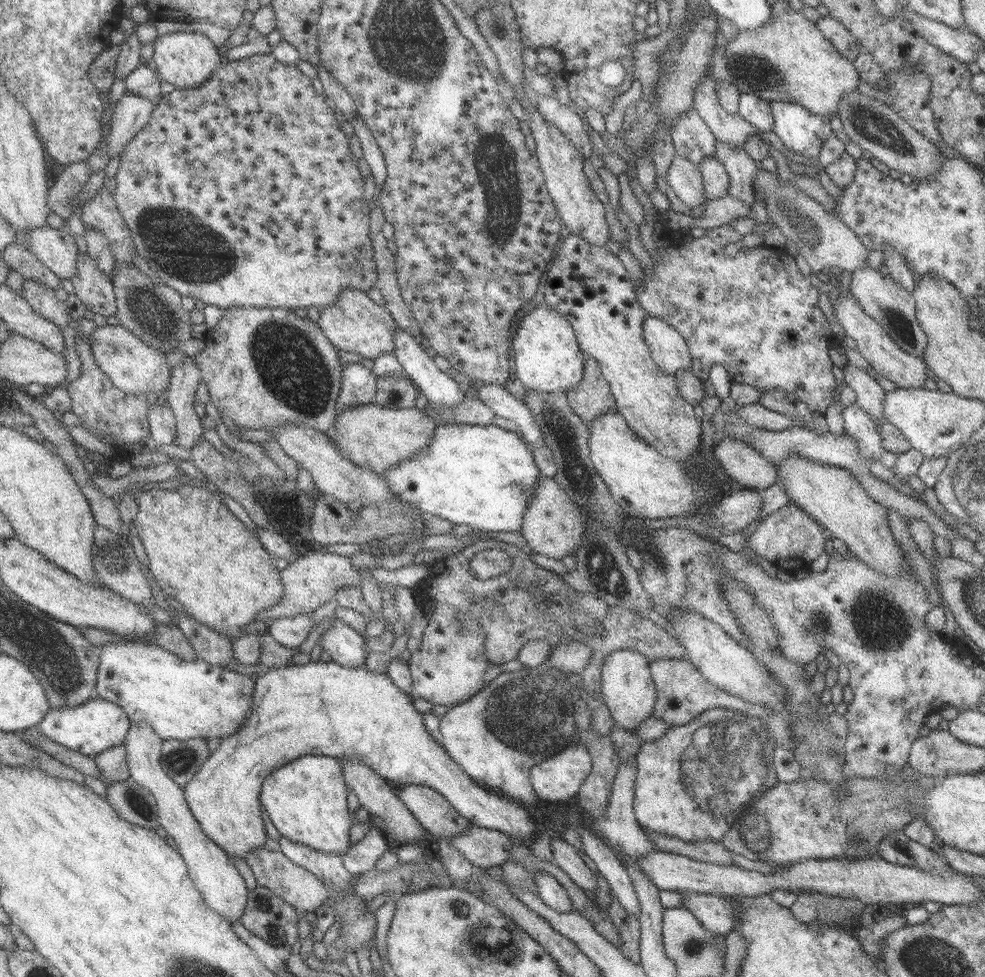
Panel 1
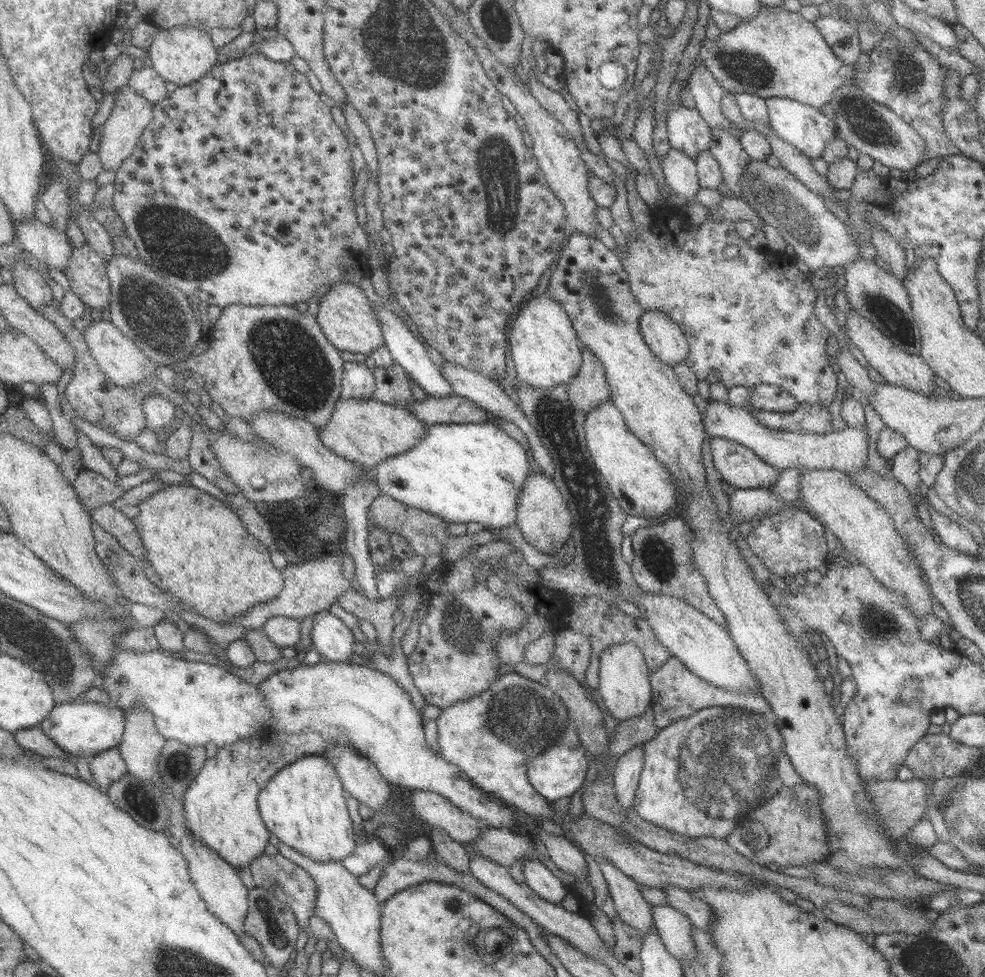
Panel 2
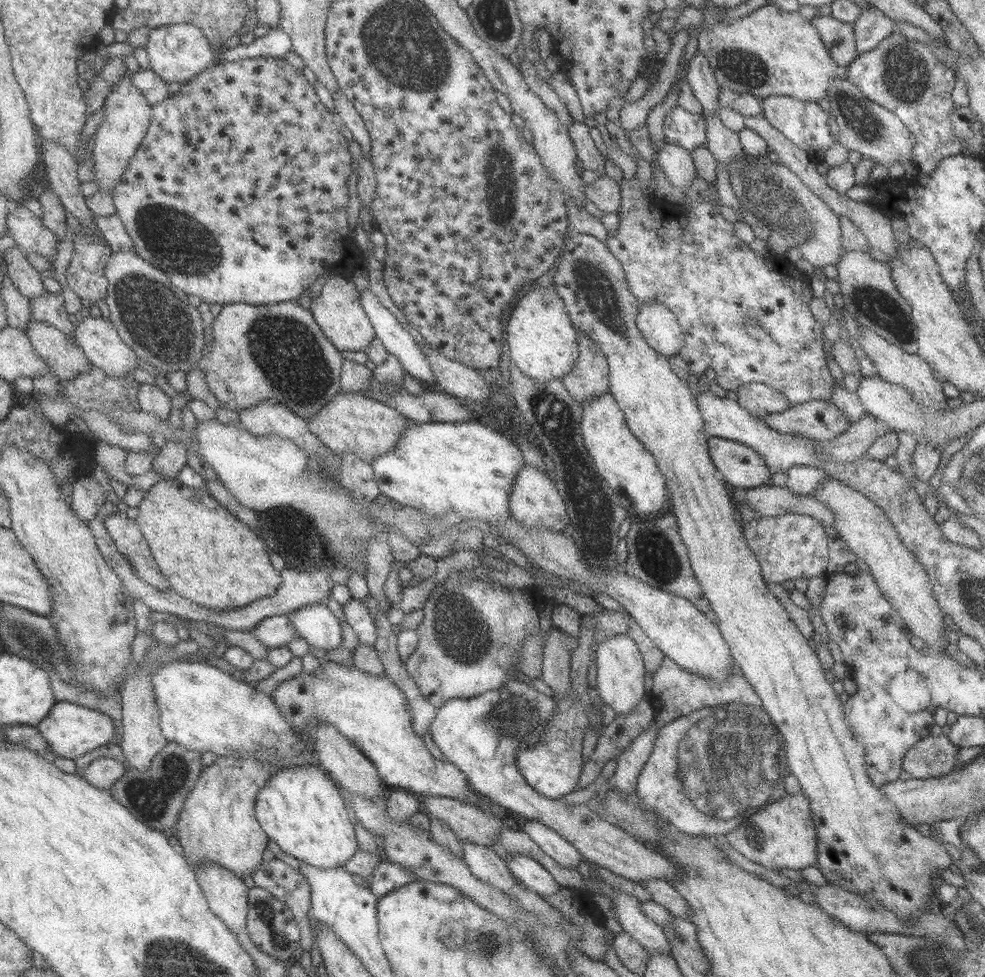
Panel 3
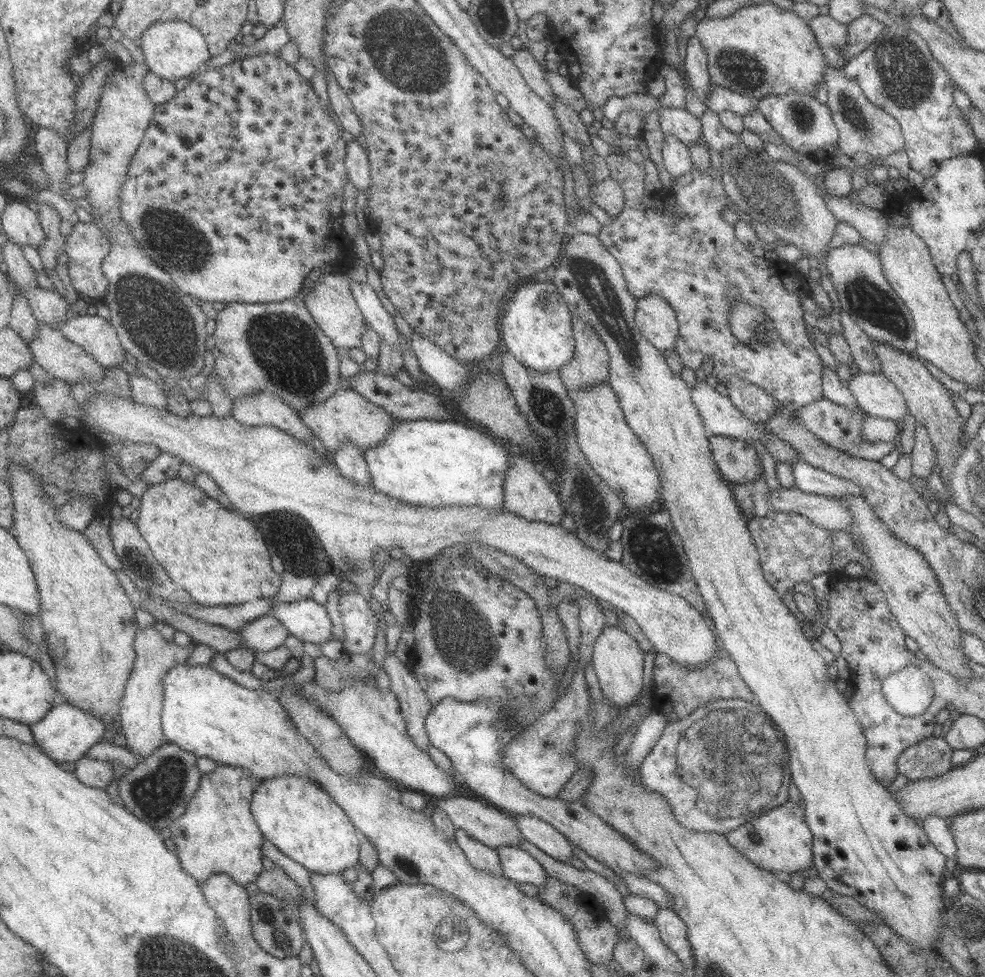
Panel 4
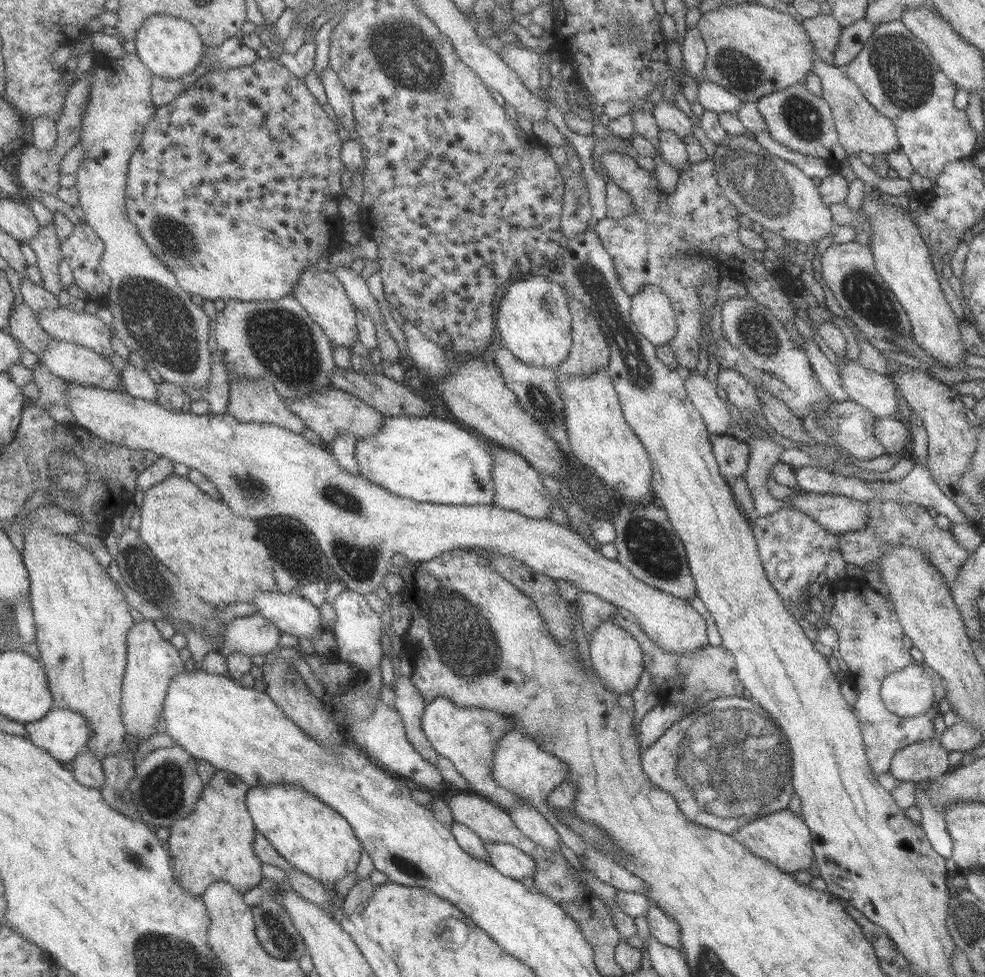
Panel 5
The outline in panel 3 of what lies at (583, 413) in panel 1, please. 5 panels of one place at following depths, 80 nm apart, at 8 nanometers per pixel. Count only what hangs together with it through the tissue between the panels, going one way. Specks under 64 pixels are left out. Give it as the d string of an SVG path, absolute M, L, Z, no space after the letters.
M576 332L579 357L561 381L567 391L580 403L608 392L609 364L598 344L584 332Z

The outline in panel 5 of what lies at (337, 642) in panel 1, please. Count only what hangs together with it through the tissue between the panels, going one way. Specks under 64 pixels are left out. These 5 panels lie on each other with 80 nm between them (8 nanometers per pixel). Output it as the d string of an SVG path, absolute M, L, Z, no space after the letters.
M256 591L248 600L255 606L255 614L273 622L281 632L288 632L297 638L311 638L324 629L320 625L320 612L318 607L310 603L298 592L282 593L281 591Z

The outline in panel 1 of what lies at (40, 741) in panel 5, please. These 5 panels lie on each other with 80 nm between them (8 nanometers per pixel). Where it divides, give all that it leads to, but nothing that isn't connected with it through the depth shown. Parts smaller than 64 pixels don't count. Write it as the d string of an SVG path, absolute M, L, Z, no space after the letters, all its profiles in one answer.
M95 697L76 708L51 710L49 715L42 719L42 723L37 725L37 728L42 735L62 747L79 752L84 756L95 757L109 748L122 745L132 724L128 715L118 707L118 704Z

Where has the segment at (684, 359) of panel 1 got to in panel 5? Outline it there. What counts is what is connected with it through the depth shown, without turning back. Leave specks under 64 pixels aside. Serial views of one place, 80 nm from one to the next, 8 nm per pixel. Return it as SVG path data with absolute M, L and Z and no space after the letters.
M642 285L642 288L631 296L631 318L644 338L656 347L668 345L670 340L676 336L676 318L673 315L672 303L659 286Z

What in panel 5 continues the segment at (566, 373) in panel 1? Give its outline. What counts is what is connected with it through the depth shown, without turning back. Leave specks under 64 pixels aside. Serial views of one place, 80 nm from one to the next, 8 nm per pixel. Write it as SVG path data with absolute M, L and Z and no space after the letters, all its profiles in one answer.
M528 274L514 281L506 290L504 297L497 306L496 326L497 335L502 344L518 360L536 366L557 367L569 355L572 338L572 316L569 311L567 293L561 284L554 284L548 276Z

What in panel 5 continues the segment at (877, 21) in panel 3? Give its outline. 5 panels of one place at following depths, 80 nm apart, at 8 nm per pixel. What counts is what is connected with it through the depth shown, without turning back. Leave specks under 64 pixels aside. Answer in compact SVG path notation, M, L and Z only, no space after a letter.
M863 18L850 26L843 27L841 37L834 51L833 64L846 66L862 50L864 43L870 38L876 26L867 18Z

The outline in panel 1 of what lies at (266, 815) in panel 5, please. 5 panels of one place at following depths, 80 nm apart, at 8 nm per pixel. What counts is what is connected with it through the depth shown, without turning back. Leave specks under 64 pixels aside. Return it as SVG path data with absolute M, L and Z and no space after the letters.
M306 755L274 770L267 777L260 801L281 836L324 854L342 856L351 847L350 831L354 825L347 796L348 788L338 758Z

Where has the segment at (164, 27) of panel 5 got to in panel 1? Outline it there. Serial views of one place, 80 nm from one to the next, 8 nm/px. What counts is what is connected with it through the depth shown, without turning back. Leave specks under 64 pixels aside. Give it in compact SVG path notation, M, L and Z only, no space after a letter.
M178 31L158 36L154 43L152 60L162 81L170 82L176 88L196 88L204 84L210 73L224 62L225 59L218 49L219 47L202 33Z

